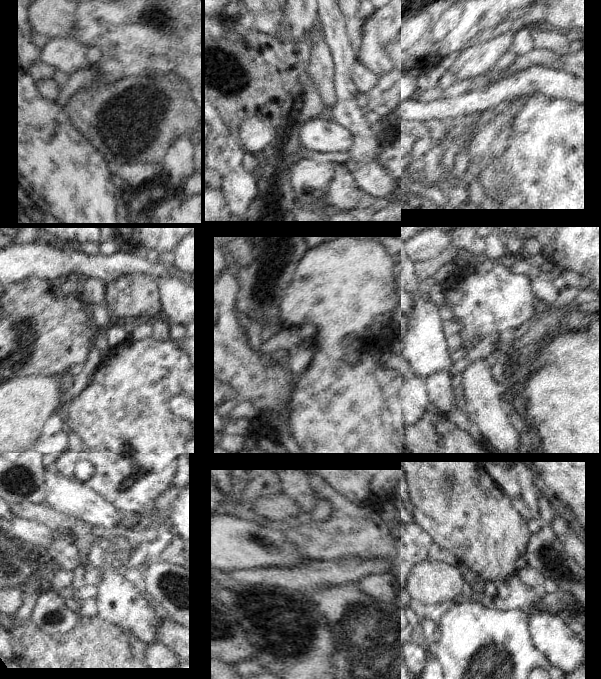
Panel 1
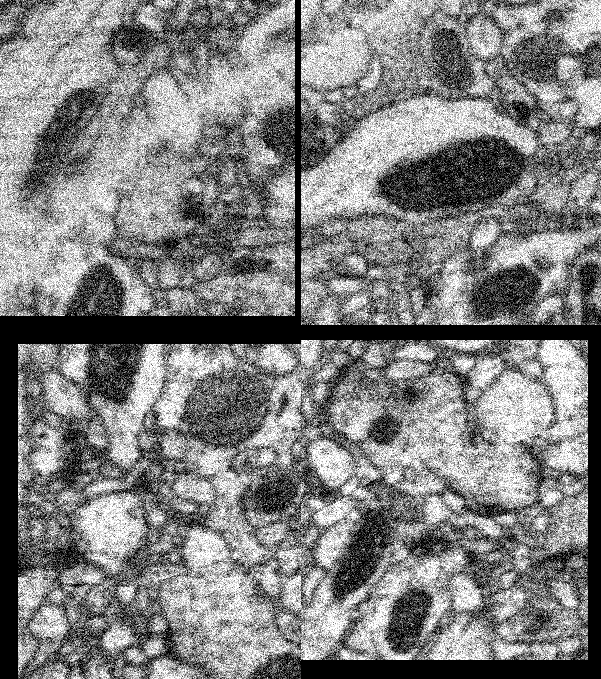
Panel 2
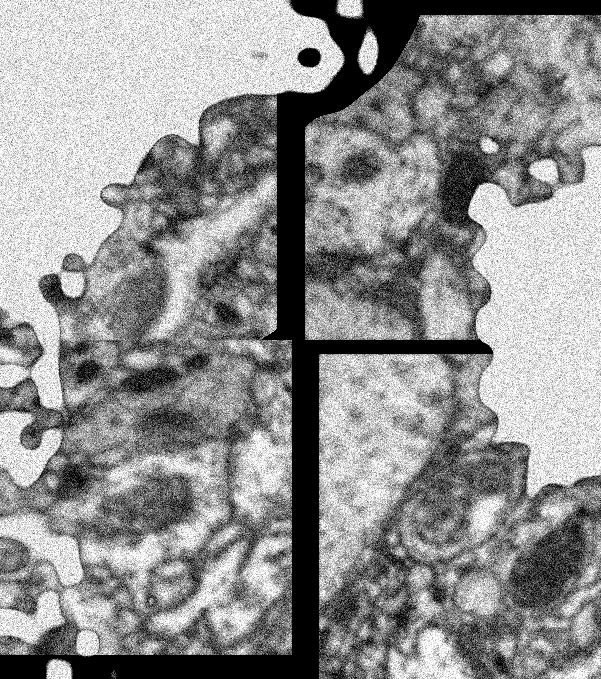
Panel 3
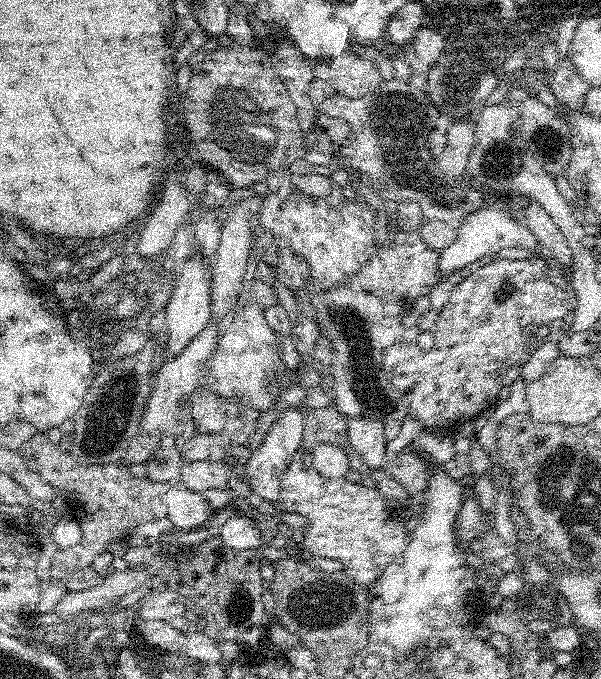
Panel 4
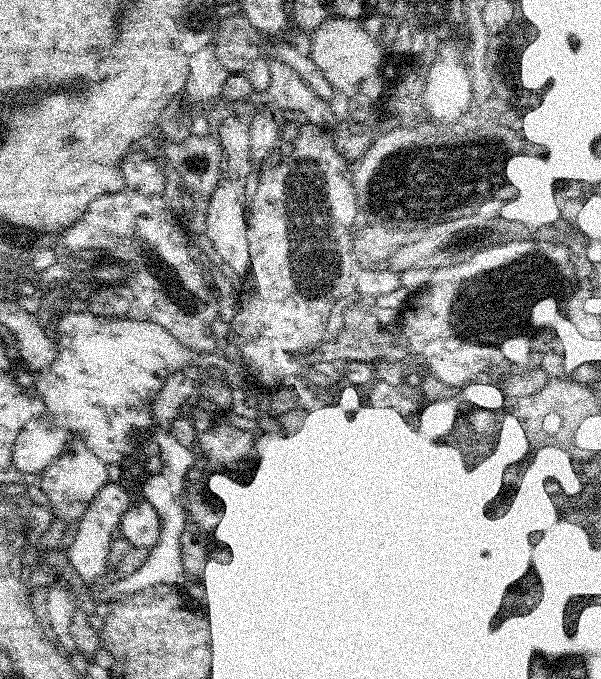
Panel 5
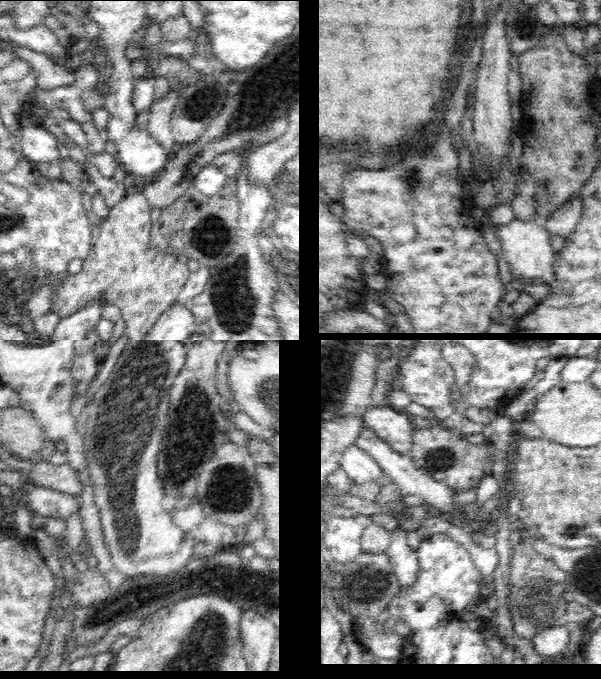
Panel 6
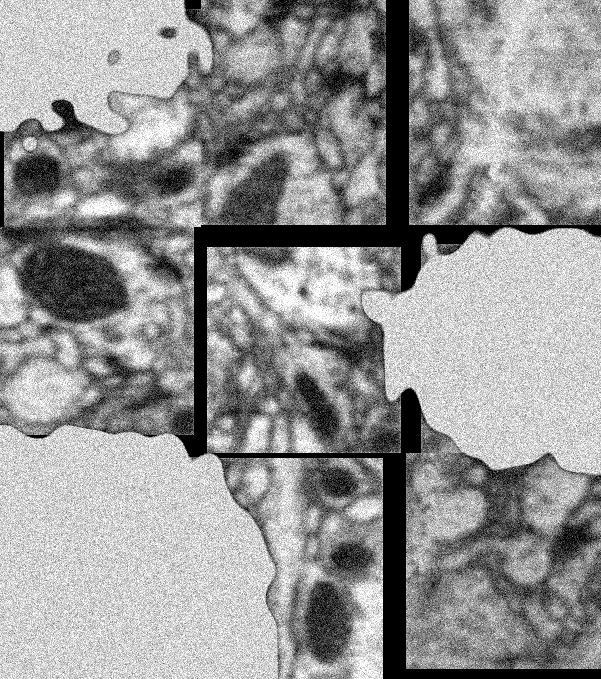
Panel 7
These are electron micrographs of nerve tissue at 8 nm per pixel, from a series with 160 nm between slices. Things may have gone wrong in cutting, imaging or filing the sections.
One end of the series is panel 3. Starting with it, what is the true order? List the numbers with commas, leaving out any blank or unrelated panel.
3, 4, 1, 6, 7, 5, 2

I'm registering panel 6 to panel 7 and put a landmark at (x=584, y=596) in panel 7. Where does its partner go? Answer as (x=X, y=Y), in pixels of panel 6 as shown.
(x=40, y=241)

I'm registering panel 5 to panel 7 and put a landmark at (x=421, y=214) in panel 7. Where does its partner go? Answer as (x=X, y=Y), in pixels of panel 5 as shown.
(x=191, y=255)

